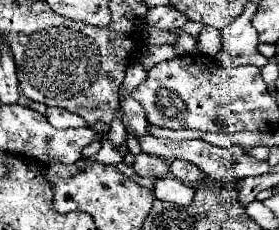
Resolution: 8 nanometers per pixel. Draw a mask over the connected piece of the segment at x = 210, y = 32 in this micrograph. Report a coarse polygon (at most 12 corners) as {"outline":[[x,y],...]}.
{"outline":[[205,26],[197,36],[197,50],[217,56],[221,34],[213,26]]}

